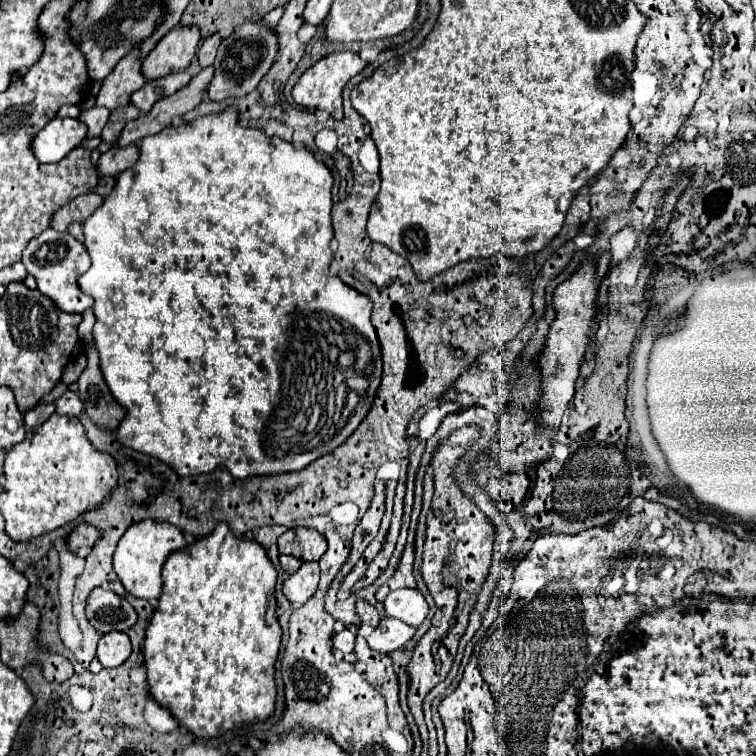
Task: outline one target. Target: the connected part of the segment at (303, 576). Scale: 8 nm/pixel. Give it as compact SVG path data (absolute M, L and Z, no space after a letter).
M314 561L302 563L302 567L284 581L284 597L290 603L306 603L318 587L320 567Z

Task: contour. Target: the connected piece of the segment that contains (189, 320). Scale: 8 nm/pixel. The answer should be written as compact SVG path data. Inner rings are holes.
M226 109L224 113L218 113L218 115L206 115L206 117L200 117L192 123L186 123L182 127L168 127L164 129L162 133L156 133L152 137L146 137L140 141L140 161L130 169L130 171L124 171L118 175L118 181L116 181L116 187L114 191L104 199L104 203L84 221L84 233L86 233L86 249L90 253L90 259L92 259L92 267L78 277L78 285L82 287L82 291L86 295L92 295L94 299L94 315L96 315L96 325L94 325L94 343L98 345L98 353L100 353L100 369L102 369L102 375L114 395L114 399L126 409L126 417L122 419L116 435L118 435L118 441L124 445L124 447L132 447L134 451L140 451L144 455L152 455L154 459L160 459L164 461L164 465L172 467L178 475L182 477L188 477L188 475L202 475L202 473L210 473L218 467L222 469L228 469L232 473L234 479L246 479L246 477L256 477L256 475L282 475L282 473L294 473L294 471L302 471L304 467L308 467L312 461L320 459L322 455L328 455L332 453L336 447L340 447L356 429L358 425L362 423L364 417L352 417L352 419L334 419L334 405L332 405L332 395L334 393L326 393L326 401L324 401L324 391L332 391L330 387L330 377L334 373L334 363L338 359L338 355L342 353L342 349L358 349L358 347L368 347L370 349L370 361L374 365L372 369L372 379L370 379L370 387L368 387L368 399L374 397L378 385L380 385L380 379L382 379L382 351L380 351L380 343L378 343L378 337L376 337L376 329L370 321L370 315L372 315L372 301L366 297L366 295L360 295L356 289L344 285L344 281L338 277L338 275L332 275L328 271L328 265L334 257L334 251L330 249L330 241L332 241L332 223L330 223L330 209L332 209L332 173L330 169L318 161L314 157L312 151L308 149L296 149L292 143L284 141L284 139L278 139L278 137L268 137L264 135L262 131L258 129L242 129L238 127L238 119L236 119L236 111L234 109ZM346 339L354 339L354 345L348 345Z

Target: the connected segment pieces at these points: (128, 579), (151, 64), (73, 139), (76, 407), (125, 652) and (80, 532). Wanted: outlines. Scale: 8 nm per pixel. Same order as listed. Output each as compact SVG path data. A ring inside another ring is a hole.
M140 521L122 535L114 551L114 571L122 581L124 589L138 599L158 599L162 593L162 565L174 553L186 547L186 539L178 527L164 521Z
M174 27L168 31L150 55L142 63L142 75L146 79L160 79L168 73L188 69L196 47L200 43L200 31L196 27Z
M56 117L48 121L48 125L34 137L32 151L40 163L58 163L64 159L72 149L86 147L93 150L100 145L100 137L86 139L88 127L78 119L62 119Z
M66 391L60 399L54 401L54 407L56 407L56 413L60 415L78 415L82 411L82 403L78 399L78 393L74 391Z
M110 631L110 633L102 635L100 643L98 643L96 657L102 663L102 667L106 667L106 669L120 667L130 657L130 639L128 639L128 635L120 633L120 631Z
M82 523L68 535L66 545L74 555L88 555L96 541L98 541L98 529Z

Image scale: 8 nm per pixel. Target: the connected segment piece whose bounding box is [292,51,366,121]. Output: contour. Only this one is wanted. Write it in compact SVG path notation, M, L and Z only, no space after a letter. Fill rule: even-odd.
M344 51L344 53L334 53L328 55L324 59L320 59L318 63L314 63L294 85L292 89L292 97L296 101L296 105L306 107L306 109L324 109L330 113L330 117L334 117L336 121L340 121L344 117L342 113L342 89L346 87L346 83L358 75L362 69L366 67L366 63L360 59L360 55L352 53L352 51Z

